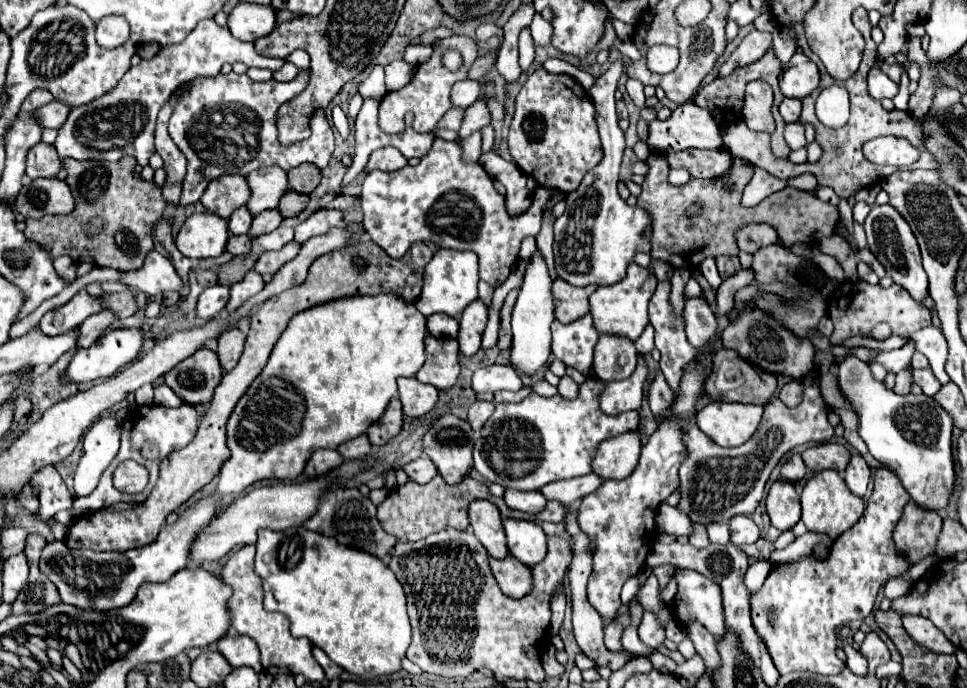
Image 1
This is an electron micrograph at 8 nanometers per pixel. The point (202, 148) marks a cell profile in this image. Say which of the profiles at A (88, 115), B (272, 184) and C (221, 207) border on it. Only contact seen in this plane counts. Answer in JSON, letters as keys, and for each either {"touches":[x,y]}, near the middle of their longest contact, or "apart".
{"A":{"touches":[202,76]},"B":{"touches":[268,166]},"C":{"touches":[219,177]}}

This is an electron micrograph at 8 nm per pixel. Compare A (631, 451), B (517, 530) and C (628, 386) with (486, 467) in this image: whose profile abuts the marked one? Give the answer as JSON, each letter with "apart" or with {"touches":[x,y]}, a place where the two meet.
{"A":{"touches":[603,441]},"B":"apart","C":{"touches":[607,413]}}

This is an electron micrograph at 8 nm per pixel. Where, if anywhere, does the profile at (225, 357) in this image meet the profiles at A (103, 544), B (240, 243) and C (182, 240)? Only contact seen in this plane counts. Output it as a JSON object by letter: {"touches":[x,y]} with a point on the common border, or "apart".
{"A":{"touches":[240,356]},"B":"apart","C":"apart"}

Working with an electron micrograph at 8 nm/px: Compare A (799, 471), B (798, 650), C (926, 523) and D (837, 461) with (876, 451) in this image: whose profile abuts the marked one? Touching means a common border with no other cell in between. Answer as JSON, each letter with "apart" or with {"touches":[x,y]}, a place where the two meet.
{"A":"apart","B":{"touches":[898,479]},"C":{"touches":[921,505]},"D":"apart"}

